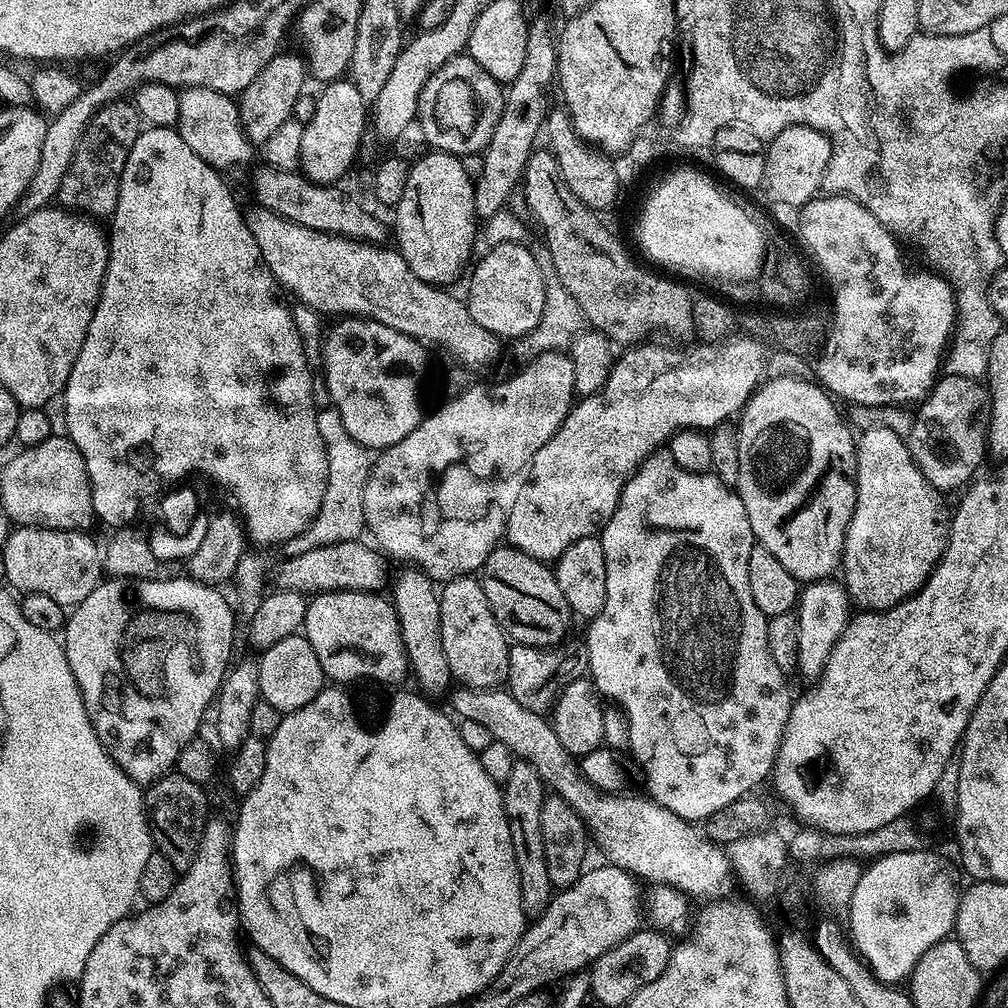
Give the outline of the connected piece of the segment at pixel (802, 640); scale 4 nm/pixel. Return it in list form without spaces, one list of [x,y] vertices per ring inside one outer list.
[[[839,579],[813,580],[803,585],[794,609],[798,622],[798,660],[799,675],[820,678],[828,659],[844,632],[848,629],[854,605],[847,588]]]

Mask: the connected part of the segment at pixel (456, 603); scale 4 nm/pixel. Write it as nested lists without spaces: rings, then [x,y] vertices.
[[[475,575],[459,576],[447,581],[439,589],[440,617],[442,618],[442,651],[446,653],[446,662],[450,662],[453,681],[465,688],[498,688],[508,679],[508,650],[510,641],[504,635],[504,628],[494,618],[490,602],[486,602],[486,590]]]

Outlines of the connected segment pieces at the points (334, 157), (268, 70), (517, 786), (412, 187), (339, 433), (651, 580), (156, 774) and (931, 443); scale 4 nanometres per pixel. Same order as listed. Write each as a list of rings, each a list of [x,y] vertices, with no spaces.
[[[351,79],[325,83],[312,108],[312,117],[304,124],[299,171],[315,184],[329,186],[340,182],[360,152],[360,139],[370,120],[370,108]]]
[[[281,50],[270,62],[266,62],[258,78],[254,78],[254,82],[250,82],[250,86],[246,86],[246,90],[239,93],[238,105],[242,126],[254,145],[263,146],[266,138],[270,138],[270,134],[274,134],[274,130],[278,130],[282,122],[293,119],[295,112],[292,111],[304,92],[304,83],[307,80],[310,80],[310,68],[305,57],[303,60],[292,52]]]
[[[516,759],[514,770],[510,770],[510,778],[506,778],[502,791],[506,822],[510,824],[510,842],[514,842],[514,862],[518,862],[522,910],[525,917],[536,918],[554,895],[550,874],[546,870],[546,846],[542,846],[542,802],[546,795],[546,785],[528,760]]]
[[[425,151],[421,160],[412,160],[406,178],[402,202],[394,209],[395,247],[400,256],[428,284],[446,286],[463,268],[474,236],[478,234],[478,217],[474,206],[476,186],[464,169],[465,161],[449,152]]]
[[[330,407],[317,412],[316,421],[318,434],[322,434],[322,442],[328,455],[328,481],[326,494],[320,503],[320,513],[312,520],[306,533],[306,544],[310,548],[360,540],[365,535],[364,487],[378,455],[377,449],[362,446],[362,442],[350,438],[350,430],[346,430],[346,422],[342,422],[342,414],[338,414],[336,408]]]
[[[654,454],[641,465],[636,475],[622,490],[618,506],[599,533],[602,554],[606,554],[606,606],[587,625],[588,671],[592,685],[605,701],[611,702],[623,712],[629,724],[630,756],[636,759],[644,771],[644,788],[647,799],[678,814],[678,818],[693,822],[705,822],[730,806],[738,799],[749,795],[763,780],[772,775],[776,755],[786,730],[786,722],[792,713],[794,695],[788,689],[789,677],[778,670],[774,658],[770,658],[768,645],[769,617],[754,606],[754,594],[750,594],[750,554],[756,544],[750,518],[746,518],[746,506],[742,506],[740,493],[723,484],[715,474],[698,476],[682,470],[672,461],[671,455]]]
[[[108,578],[105,579],[100,585],[94,590],[90,590],[90,598],[86,598],[82,603],[75,605],[67,613],[66,623],[62,629],[62,643],[64,645],[64,653],[66,654],[66,662],[70,662],[70,670],[74,674],[74,678],[78,682],[80,687],[80,693],[82,694],[82,702],[86,706],[86,714],[90,718],[90,722],[94,726],[94,730],[98,734],[98,738],[102,742],[102,746],[110,754],[112,759],[120,769],[134,781],[134,783],[147,786],[155,782],[156,780],[162,779],[163,776],[169,775],[175,769],[176,759],[178,754],[182,754],[182,746],[186,746],[186,742],[197,739],[198,733],[196,732],[200,728],[200,723],[204,720],[204,711],[211,709],[213,707],[214,701],[217,694],[220,692],[220,687],[224,681],[224,675],[227,674],[230,665],[233,663],[234,655],[232,656],[232,643],[236,640],[236,616],[237,613],[234,611],[232,613],[232,608],[228,605],[228,600],[226,597],[220,593],[221,589],[219,587],[203,584],[200,580],[193,580],[191,578],[177,578],[174,580],[122,580],[119,578]]]
[[[944,374],[918,411],[912,429],[906,432],[906,443],[918,470],[941,493],[948,494],[951,488],[963,489],[979,473],[976,471],[984,460],[984,452],[986,456],[990,448],[991,393],[979,379]]]

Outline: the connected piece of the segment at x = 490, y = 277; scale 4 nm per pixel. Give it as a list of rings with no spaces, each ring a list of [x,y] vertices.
[[[496,242],[489,248],[492,249],[477,262],[476,269],[472,272],[472,281],[468,284],[468,313],[474,318],[474,322],[478,322],[478,326],[486,326],[486,330],[490,330],[495,336],[524,336],[534,330],[534,326],[538,326],[542,310],[546,306],[542,270],[538,270],[532,248],[523,243]]]

